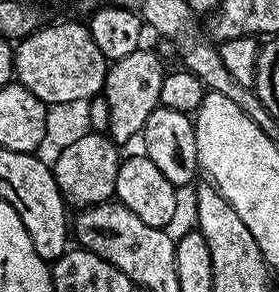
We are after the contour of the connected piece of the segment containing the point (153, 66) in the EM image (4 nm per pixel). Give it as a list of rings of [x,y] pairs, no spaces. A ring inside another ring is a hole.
[[[148,48],[131,52],[131,56],[116,59],[105,73],[105,89],[103,97],[107,100],[109,113],[110,138],[118,144],[129,142],[140,135],[147,124],[147,116],[159,105],[159,88],[163,88],[163,80],[167,73],[167,66],[161,63],[157,54],[152,54]]]

